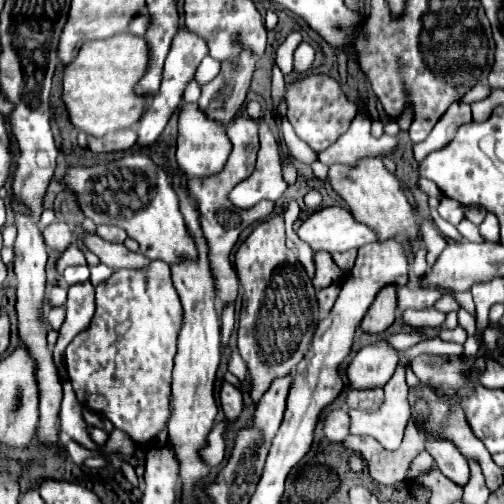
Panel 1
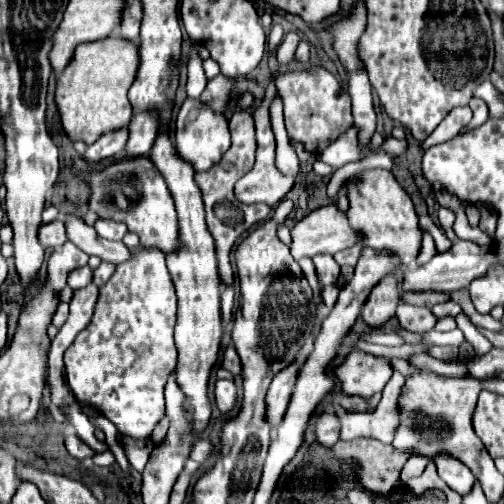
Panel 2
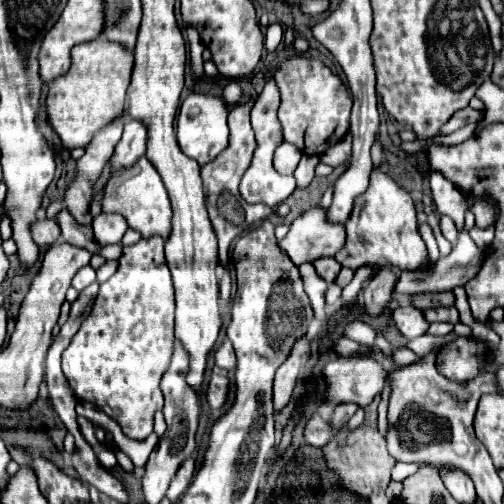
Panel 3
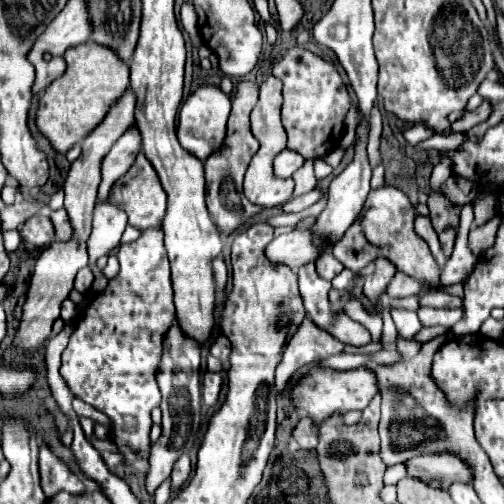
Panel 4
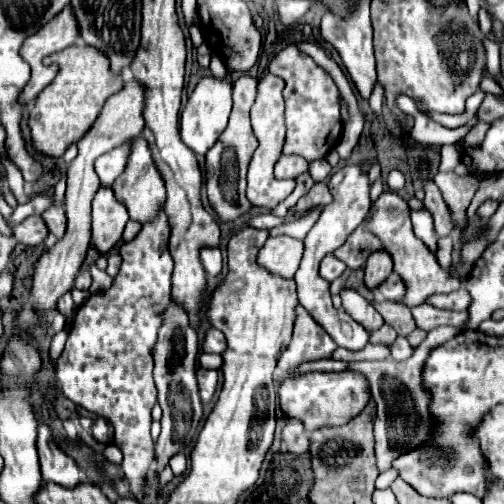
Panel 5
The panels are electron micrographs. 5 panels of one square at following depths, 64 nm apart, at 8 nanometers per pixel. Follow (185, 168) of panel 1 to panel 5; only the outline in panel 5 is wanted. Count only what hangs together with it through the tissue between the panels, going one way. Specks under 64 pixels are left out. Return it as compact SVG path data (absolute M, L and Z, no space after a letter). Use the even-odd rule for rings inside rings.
M228 72L226 78L204 76L196 84L196 88L194 88L192 96L188 98L186 108L184 108L182 116L180 116L180 136L182 136L182 142L190 150L194 150L196 154L204 156L214 146L218 136L224 132L224 128L228 124L230 110L232 110L232 74Z

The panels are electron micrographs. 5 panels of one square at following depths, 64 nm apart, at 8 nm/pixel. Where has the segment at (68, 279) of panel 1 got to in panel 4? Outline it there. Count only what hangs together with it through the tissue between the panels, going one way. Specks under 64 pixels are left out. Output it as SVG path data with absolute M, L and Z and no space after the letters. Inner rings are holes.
M82 268L82 270L78 272L78 276L76 276L76 282L74 282L74 288L76 288L78 292L88 292L88 288L90 288L92 280L94 280L94 276L92 276L90 268Z

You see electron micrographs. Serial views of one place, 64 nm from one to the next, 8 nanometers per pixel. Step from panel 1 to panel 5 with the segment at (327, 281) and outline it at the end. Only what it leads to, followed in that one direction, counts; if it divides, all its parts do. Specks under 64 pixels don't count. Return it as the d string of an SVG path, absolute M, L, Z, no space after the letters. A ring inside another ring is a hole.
M328 254L328 256L320 262L320 276L322 276L324 280L336 280L336 278L340 278L340 276L344 274L344 270L346 270L346 264L340 262L334 254Z

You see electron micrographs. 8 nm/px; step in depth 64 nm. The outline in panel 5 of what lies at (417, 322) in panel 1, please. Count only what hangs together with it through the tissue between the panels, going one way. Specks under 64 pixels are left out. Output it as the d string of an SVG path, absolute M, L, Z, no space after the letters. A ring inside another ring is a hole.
M374 302L372 304L384 318L386 324L390 324L400 336L408 336L416 324L412 320L412 314L410 314L410 308L402 302Z

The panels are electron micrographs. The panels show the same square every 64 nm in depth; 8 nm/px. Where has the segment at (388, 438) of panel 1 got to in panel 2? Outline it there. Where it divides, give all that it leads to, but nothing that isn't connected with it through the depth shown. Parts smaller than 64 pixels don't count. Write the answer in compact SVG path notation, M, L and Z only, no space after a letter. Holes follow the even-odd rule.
M394 372L392 378L388 380L388 384L384 386L380 404L376 406L376 410L372 414L366 414L366 412L350 414L350 412L342 410L340 438L352 440L358 436L372 436L384 444L392 444L394 432L400 424L398 412L396 412L396 400L398 400L402 384L404 384L404 378L398 372Z

